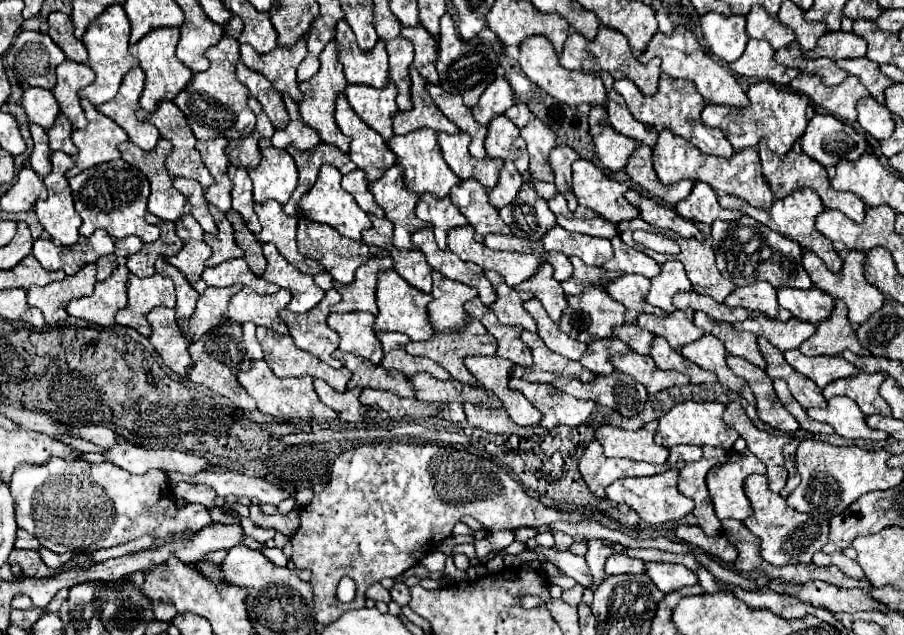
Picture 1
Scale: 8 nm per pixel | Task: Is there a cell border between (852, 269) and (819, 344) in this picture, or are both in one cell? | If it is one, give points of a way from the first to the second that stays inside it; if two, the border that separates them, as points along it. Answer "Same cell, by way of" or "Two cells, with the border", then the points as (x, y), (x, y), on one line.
Two cells, with the border (834, 299), (841, 299), (847, 305), (849, 320), (851, 321), (851, 324), (854, 325), (855, 328)

